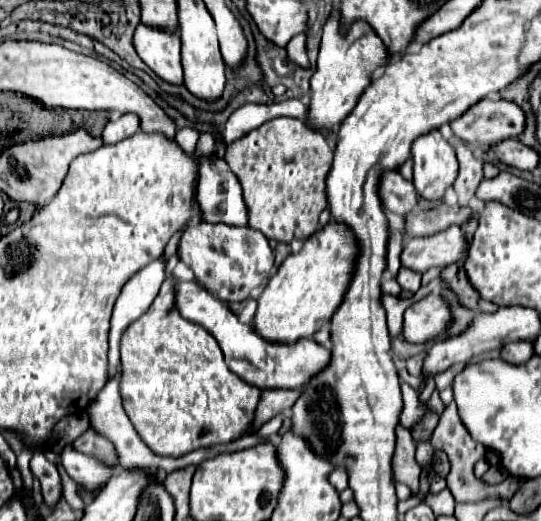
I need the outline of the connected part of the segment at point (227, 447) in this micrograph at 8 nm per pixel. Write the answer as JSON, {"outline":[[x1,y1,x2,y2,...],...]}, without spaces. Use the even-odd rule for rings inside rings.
{"outline":[[118,374,112,378,112,382,108,382,108,384,104,386,104,390,100,390,98,398,86,408,86,414,88,414,88,418,90,418,90,428,94,428,100,436,106,436,106,438,114,444,114,448,118,450,120,468,122,468,122,470,124,470,124,468,136,468,136,466,140,466,140,468,148,468,148,466,150,466,150,468,162,468,162,470,166,470,166,472,172,472,172,470,184,468,184,466,188,466,188,464,198,464,198,462,202,462,202,460,206,460,206,458,210,458,210,456,216,456,218,452,235,452,269,440,268,438,260,438,257,434,253,434,246,435,228,444,220,444,214,446,214,448,190,452,190,454,186,454,186,456,182,456,182,458,178,458,178,460,176,460,176,458,156,456,152,450,146,450,144,442,140,440,140,436,136,434,136,430,134,430,132,424,128,422,126,412,122,410,122,402,120,402,120,394,118,394]]}

